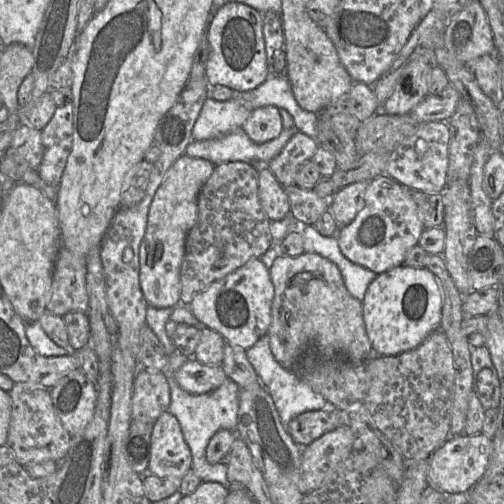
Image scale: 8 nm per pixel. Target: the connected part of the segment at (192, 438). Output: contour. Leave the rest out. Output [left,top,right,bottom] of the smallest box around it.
[165,374,240,490]

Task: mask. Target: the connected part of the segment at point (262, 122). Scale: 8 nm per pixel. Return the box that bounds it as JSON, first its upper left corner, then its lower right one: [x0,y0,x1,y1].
[242,105,283,143]

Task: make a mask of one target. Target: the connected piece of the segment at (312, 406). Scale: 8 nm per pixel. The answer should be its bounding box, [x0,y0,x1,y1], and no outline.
[246,335,326,428]

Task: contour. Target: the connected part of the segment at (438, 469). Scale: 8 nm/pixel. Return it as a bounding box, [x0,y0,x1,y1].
[428,432,492,494]

